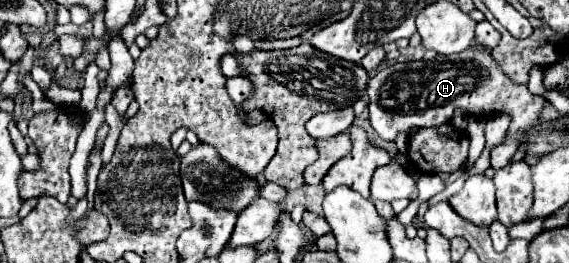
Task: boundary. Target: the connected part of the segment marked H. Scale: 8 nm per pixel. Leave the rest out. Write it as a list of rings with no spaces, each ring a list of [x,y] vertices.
[[[469,47],[463,53],[455,55],[437,55],[431,61],[411,61],[395,63],[373,75],[367,83],[369,95],[369,121],[371,127],[385,141],[395,141],[401,131],[411,127],[439,127],[449,123],[453,111],[461,107],[465,113],[475,117],[491,117],[495,113],[509,113],[511,128],[506,142],[491,151],[491,167],[501,169],[509,163],[517,151],[519,137],[533,125],[539,125],[539,115],[545,105],[545,99],[531,95],[525,85],[515,85],[493,61],[491,51],[483,47]]]

